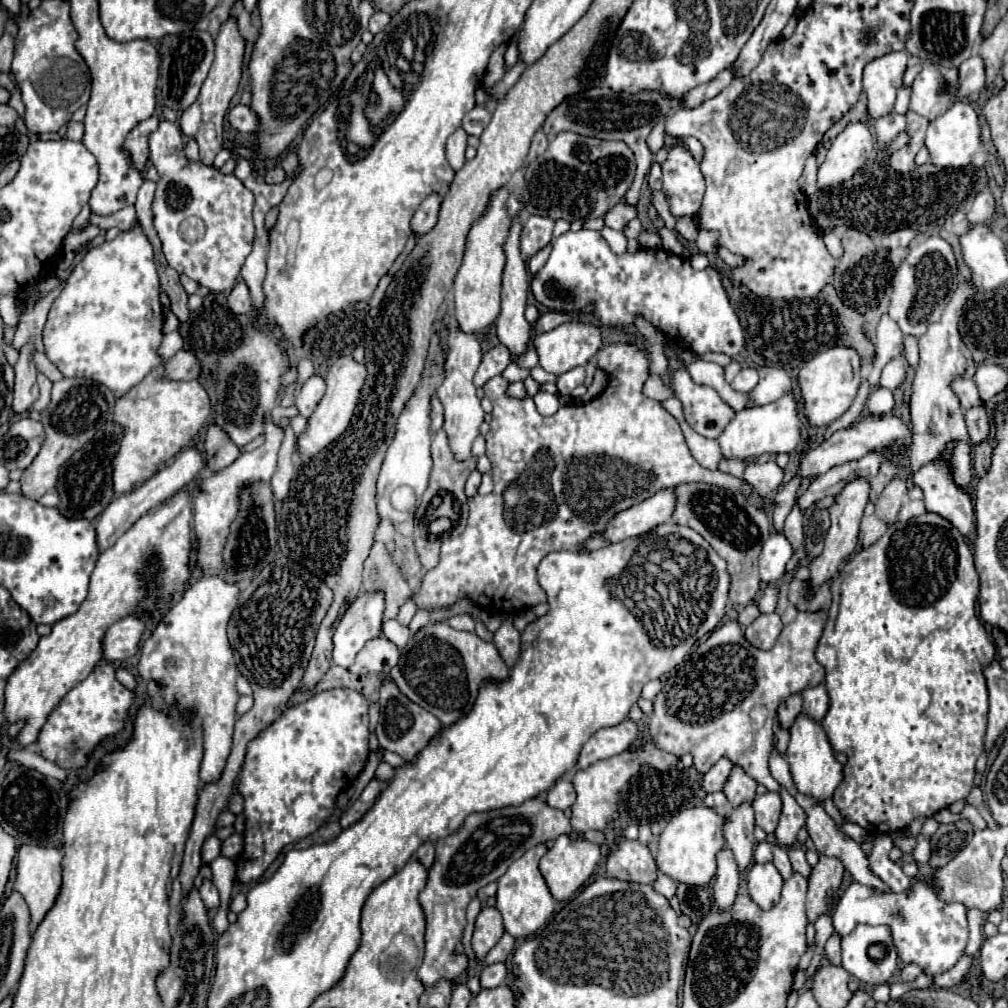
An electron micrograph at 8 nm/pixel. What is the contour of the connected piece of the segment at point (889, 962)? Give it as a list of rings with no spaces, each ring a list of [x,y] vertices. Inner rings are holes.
[[[857,926],[853,932],[841,938],[841,954],[841,966],[869,986],[889,982],[897,968],[897,950],[885,926]],[[871,944],[879,944],[885,948],[885,956],[881,960],[873,960],[869,956],[867,950]]]

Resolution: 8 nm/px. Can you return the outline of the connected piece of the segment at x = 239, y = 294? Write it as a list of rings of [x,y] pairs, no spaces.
[[[243,280],[235,284],[235,288],[229,294],[229,308],[233,314],[249,314],[251,312],[251,296],[249,288]]]

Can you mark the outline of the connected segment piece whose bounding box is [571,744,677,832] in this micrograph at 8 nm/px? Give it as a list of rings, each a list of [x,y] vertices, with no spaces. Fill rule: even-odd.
[[[647,744],[639,750],[625,750],[613,758],[593,762],[591,766],[577,770],[573,776],[573,788],[577,792],[577,800],[571,806],[571,826],[579,832],[587,830],[603,830],[611,820],[617,818],[617,796],[629,784],[629,780],[639,772],[643,764],[651,764],[655,770],[669,770],[677,762],[677,756],[659,750],[655,744]]]

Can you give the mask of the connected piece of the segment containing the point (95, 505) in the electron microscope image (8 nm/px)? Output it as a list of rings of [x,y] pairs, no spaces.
[[[107,422],[91,442],[87,442],[81,450],[77,450],[61,468],[59,468],[59,480],[57,480],[57,492],[59,492],[59,512],[69,520],[95,520],[115,498],[113,490],[113,458],[119,450],[123,438],[123,428],[115,422]]]

